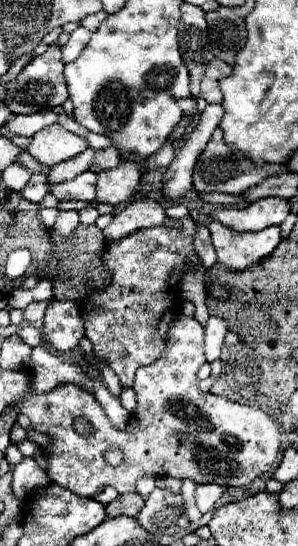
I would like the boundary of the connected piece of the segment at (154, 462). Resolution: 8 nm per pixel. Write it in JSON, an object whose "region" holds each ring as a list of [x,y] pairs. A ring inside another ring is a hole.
{"region":[[[180,314],[180,316],[174,320],[174,324],[172,324],[172,328],[170,328],[170,332],[168,332],[168,338],[170,338],[170,344],[168,344],[168,348],[166,348],[164,356],[162,356],[162,358],[158,358],[156,362],[152,362],[152,364],[148,364],[148,366],[140,366],[140,368],[136,370],[133,390],[136,393],[136,396],[138,396],[138,408],[136,408],[136,412],[132,414],[132,418],[130,418],[130,426],[128,426],[126,430],[116,430],[116,428],[110,424],[110,420],[106,418],[104,410],[98,406],[96,398],[94,398],[92,394],[88,394],[88,392],[80,390],[80,388],[78,388],[78,386],[74,386],[74,384],[58,384],[58,386],[56,386],[54,390],[50,390],[48,394],[28,396],[28,398],[24,400],[24,404],[22,404],[22,414],[26,414],[26,416],[30,418],[32,428],[34,428],[36,432],[42,432],[42,434],[46,434],[46,436],[50,438],[50,445],[46,448],[46,452],[48,454],[47,473],[52,482],[58,484],[58,486],[64,486],[64,488],[72,490],[72,492],[74,492],[74,494],[78,494],[78,496],[88,498],[88,496],[92,496],[92,494],[94,494],[100,486],[108,486],[108,484],[110,484],[110,486],[114,486],[120,494],[136,492],[136,480],[138,480],[142,474],[148,474],[148,476],[190,478],[190,480],[194,480],[196,484],[212,482],[212,484],[220,484],[220,486],[250,486],[250,482],[252,482],[254,478],[258,478],[258,476],[266,474],[266,472],[274,466],[274,462],[276,462],[276,458],[278,458],[280,442],[282,442],[282,438],[280,438],[280,430],[278,430],[278,426],[274,424],[274,420],[272,420],[272,418],[270,418],[264,410],[260,410],[260,408],[242,406],[242,404],[230,402],[228,398],[218,398],[218,396],[214,396],[214,394],[210,394],[210,392],[202,392],[202,390],[198,390],[198,388],[196,388],[196,382],[198,382],[196,372],[198,372],[198,368],[206,362],[206,356],[204,356],[204,328],[202,328],[202,326],[200,326],[194,318],[188,318],[188,316]],[[76,418],[86,418],[86,420],[90,422],[90,426],[92,426],[90,434],[78,434],[78,432],[74,430],[74,420],[76,420]],[[108,448],[120,448],[120,450],[124,452],[124,460],[122,460],[122,464],[120,464],[120,466],[116,466],[116,468],[114,468],[114,466],[108,466],[108,464],[106,464],[106,460],[104,460],[104,452],[106,452]]]}

